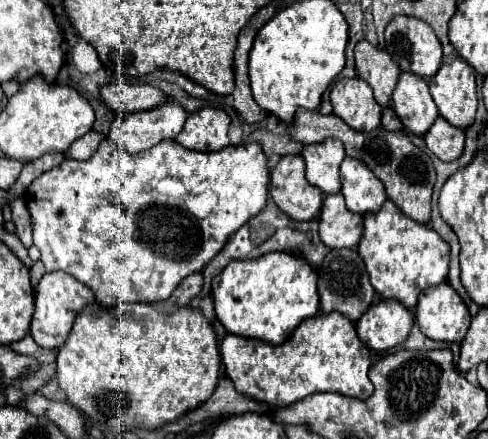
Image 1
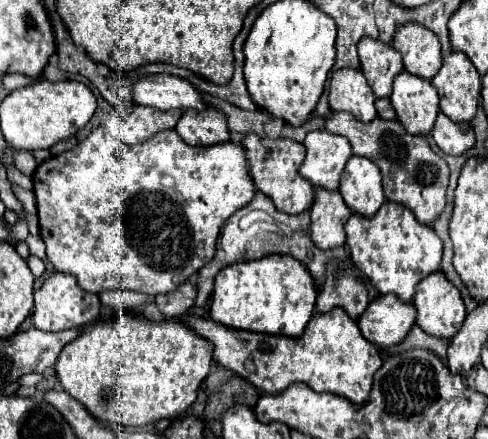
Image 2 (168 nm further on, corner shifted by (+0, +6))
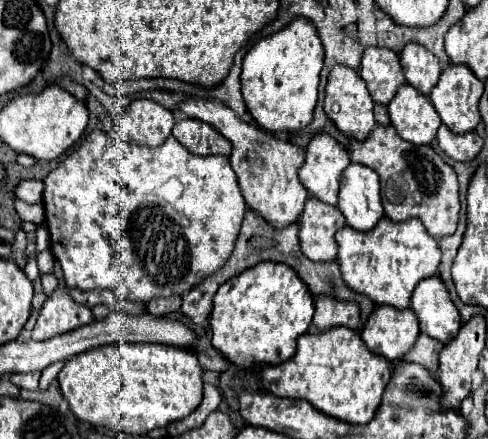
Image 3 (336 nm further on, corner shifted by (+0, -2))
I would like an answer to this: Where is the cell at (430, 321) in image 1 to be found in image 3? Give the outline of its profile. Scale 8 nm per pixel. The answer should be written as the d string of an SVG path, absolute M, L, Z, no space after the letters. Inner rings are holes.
M438 274L420 280L412 292L410 308L420 320L420 330L442 344L450 342L462 326L460 314Z

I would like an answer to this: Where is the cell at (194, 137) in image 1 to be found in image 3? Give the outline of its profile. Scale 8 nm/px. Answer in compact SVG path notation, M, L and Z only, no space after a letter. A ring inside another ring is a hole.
M182 118L176 122L172 136L188 148L192 154L198 156L208 156L208 154L220 154L228 156L230 144L220 136L210 124L204 124L202 120L192 120L192 118Z

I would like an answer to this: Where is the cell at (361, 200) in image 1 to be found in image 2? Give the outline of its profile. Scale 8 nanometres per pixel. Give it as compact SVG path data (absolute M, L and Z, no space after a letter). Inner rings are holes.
M352 156L342 172L340 194L344 202L362 216L374 216L386 202L382 192L380 170L364 156Z

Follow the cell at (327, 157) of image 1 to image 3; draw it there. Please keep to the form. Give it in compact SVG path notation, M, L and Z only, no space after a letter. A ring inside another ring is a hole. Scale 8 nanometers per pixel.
M320 132L306 146L306 160L298 170L298 178L310 196L336 206L338 182L348 164L348 150L332 136Z

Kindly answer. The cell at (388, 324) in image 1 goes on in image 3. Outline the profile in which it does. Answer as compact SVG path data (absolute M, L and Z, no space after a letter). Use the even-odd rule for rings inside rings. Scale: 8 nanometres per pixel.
M376 306L362 330L366 346L386 360L404 358L416 344L418 336L418 318L410 308L398 310L390 306Z

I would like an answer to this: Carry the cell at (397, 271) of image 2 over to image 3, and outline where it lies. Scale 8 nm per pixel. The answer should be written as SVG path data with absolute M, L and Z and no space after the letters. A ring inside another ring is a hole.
M382 218L376 228L368 232L356 232L352 226L344 226L336 232L336 244L338 264L346 286L368 296L376 304L388 304L394 308L408 308L418 280L436 274L440 264L438 240L428 236L420 220L392 222Z

